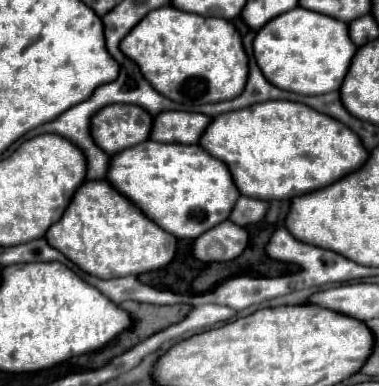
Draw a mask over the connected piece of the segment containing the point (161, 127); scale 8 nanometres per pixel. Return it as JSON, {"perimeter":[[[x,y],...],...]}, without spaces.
{"perimeter":[[[161,112],[153,120],[151,140],[177,142],[177,144],[199,144],[211,118],[199,112]]]}

